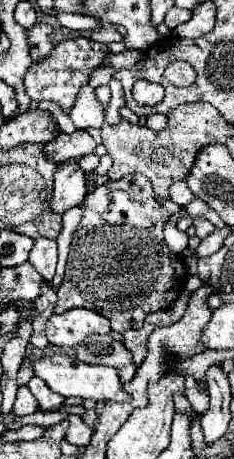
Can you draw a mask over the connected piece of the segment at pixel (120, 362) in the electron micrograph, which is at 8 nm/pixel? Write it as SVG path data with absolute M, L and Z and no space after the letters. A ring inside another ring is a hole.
M89 335L81 345L73 347L75 357L91 365L109 365L115 367L121 375L121 381L127 383L133 379L137 365L133 363L133 353L111 335Z

